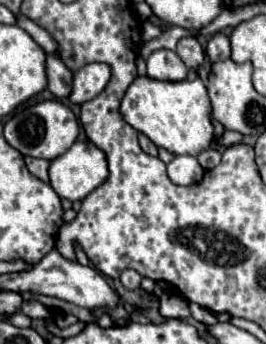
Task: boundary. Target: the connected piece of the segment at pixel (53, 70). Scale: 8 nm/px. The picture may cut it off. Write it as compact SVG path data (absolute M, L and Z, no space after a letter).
M47 53L47 81L47 89L55 97L61 99L67 97L67 93L71 93L71 71L53 53Z

